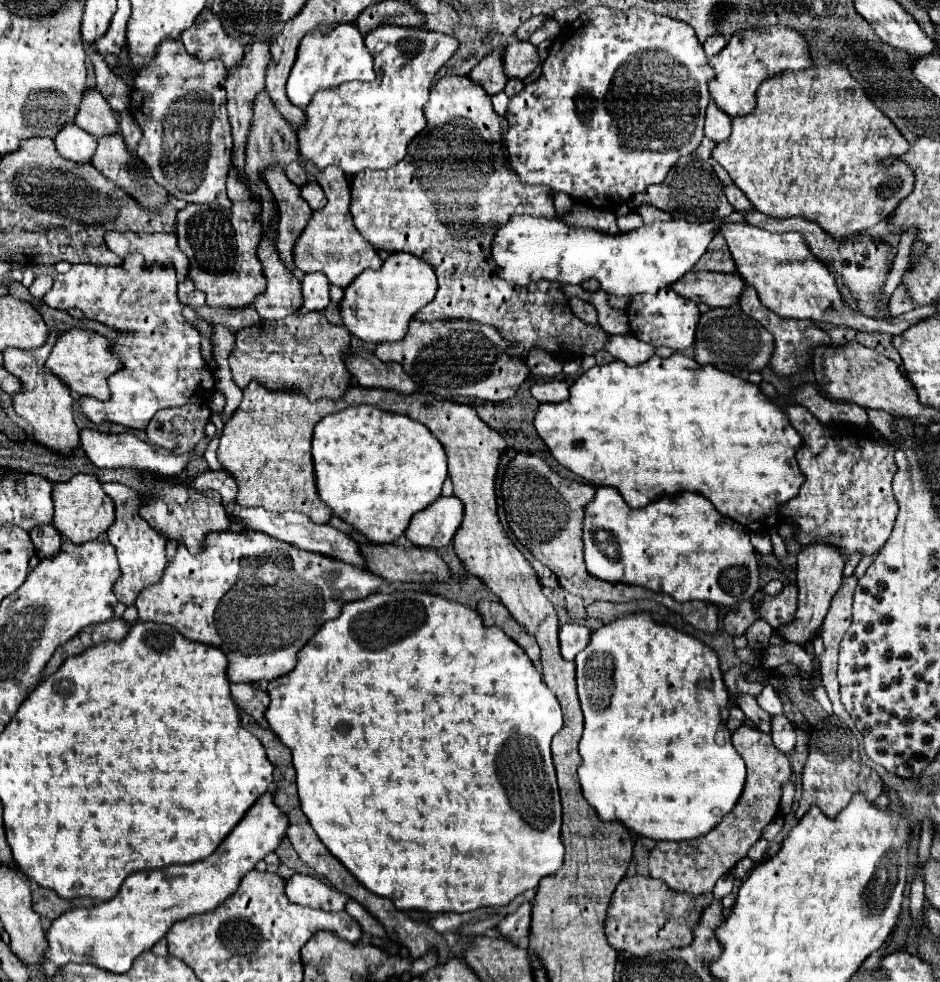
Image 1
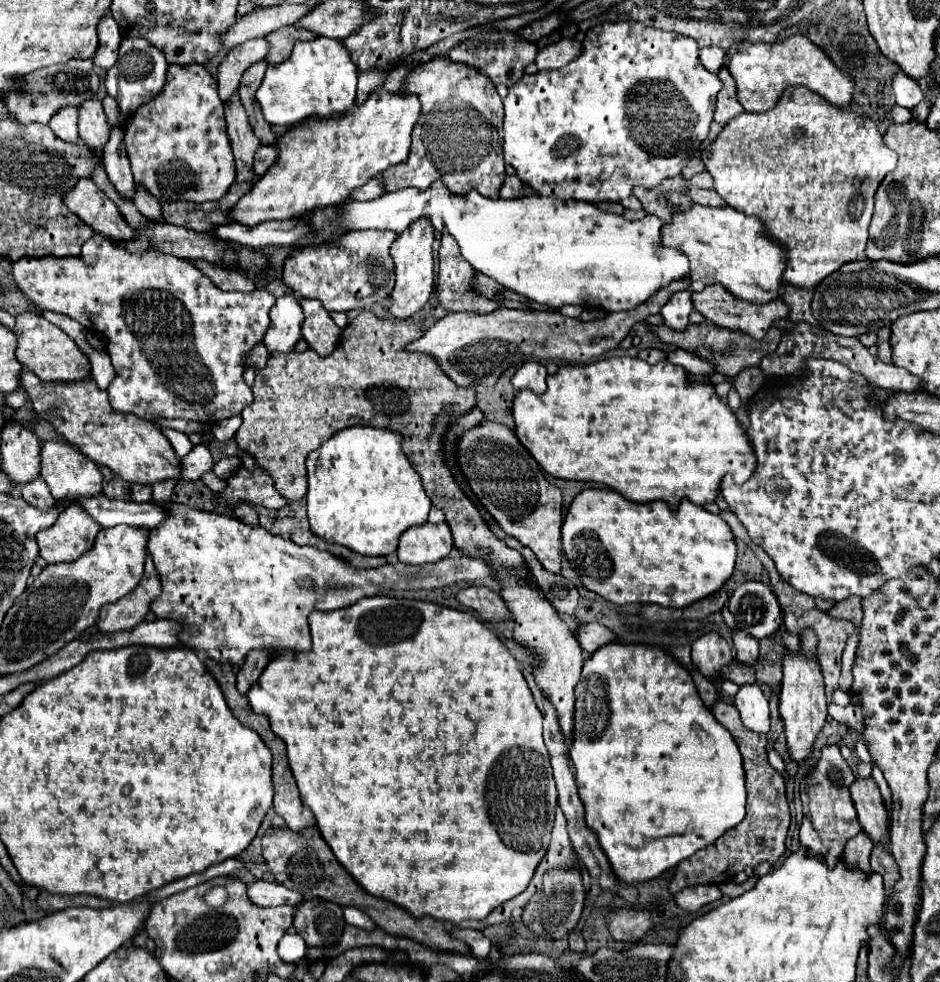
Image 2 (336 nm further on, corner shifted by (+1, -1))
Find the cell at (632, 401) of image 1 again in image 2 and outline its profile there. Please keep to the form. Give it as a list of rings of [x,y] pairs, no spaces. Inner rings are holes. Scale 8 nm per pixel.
[[[610,357],[602,361],[594,361],[590,365],[582,367],[562,367],[556,375],[548,377],[548,389],[542,395],[534,395],[532,391],[524,389],[516,395],[512,415],[516,421],[516,437],[520,443],[532,453],[532,457],[554,477],[558,479],[574,479],[574,481],[596,481],[604,483],[606,487],[618,491],[624,499],[636,501],[636,503],[650,503],[650,501],[666,501],[670,505],[676,505],[682,497],[688,497],[694,505],[706,505],[714,503],[716,497],[720,497],[720,485],[726,473],[730,473],[736,483],[744,483],[752,477],[756,467],[756,457],[752,455],[752,443],[748,441],[746,431],[742,429],[740,421],[736,419],[734,411],[728,403],[724,403],[712,385],[708,383],[692,383],[688,379],[688,371],[680,369],[678,365],[672,365],[670,361],[660,361],[656,365],[648,365],[646,361],[638,357]]]

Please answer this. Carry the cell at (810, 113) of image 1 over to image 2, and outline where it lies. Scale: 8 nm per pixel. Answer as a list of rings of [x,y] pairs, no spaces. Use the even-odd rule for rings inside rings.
[[[789,86],[784,89],[782,97],[778,99],[776,107],[770,111],[764,111],[762,115],[756,113],[740,113],[738,117],[734,117],[732,121],[728,121],[722,129],[722,133],[702,151],[702,161],[706,165],[706,171],[712,175],[714,179],[714,191],[734,209],[740,209],[746,215],[754,215],[760,217],[766,225],[766,233],[770,237],[774,237],[776,241],[784,243],[788,249],[788,267],[784,271],[784,281],[792,283],[796,287],[804,287],[804,289],[814,289],[824,277],[832,275],[836,269],[840,269],[840,265],[858,259],[864,249],[866,249],[866,241],[868,241],[868,223],[872,217],[872,207],[874,207],[874,193],[880,185],[880,181],[886,177],[886,173],[890,173],[896,167],[896,153],[892,149],[888,149],[884,145],[884,137],[878,131],[878,125],[872,117],[866,115],[858,115],[856,111],[848,108],[839,108],[830,105],[826,99],[820,99],[818,95],[810,101],[810,95],[813,95],[809,89],[804,86]]]

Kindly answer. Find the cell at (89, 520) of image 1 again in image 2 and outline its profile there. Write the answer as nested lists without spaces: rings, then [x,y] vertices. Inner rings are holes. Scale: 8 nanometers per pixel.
[[[72,501],[58,517],[58,521],[36,535],[40,557],[46,563],[76,561],[94,545],[94,537],[100,531],[96,521],[90,521],[88,513]]]

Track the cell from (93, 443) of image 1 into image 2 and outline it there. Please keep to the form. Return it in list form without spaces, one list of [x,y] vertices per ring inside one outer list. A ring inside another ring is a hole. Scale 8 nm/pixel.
[[[241,416],[230,417],[230,419],[224,419],[220,422],[217,422],[212,426],[211,432],[215,439],[220,442],[234,437],[236,431],[239,429],[242,424]]]

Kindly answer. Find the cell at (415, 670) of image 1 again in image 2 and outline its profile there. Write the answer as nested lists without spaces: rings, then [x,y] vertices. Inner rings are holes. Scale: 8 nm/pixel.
[[[384,595],[364,597],[344,609],[312,611],[310,631],[312,649],[284,651],[284,655],[272,657],[256,685],[248,691],[248,701],[252,711],[266,715],[272,731],[284,739],[300,799],[314,813],[322,837],[332,847],[340,865],[368,893],[404,907],[414,917],[428,915],[452,923],[460,923],[464,919],[486,919],[498,905],[520,895],[530,885],[536,867],[550,845],[558,805],[550,757],[542,739],[542,713],[536,707],[518,661],[472,613],[456,611],[430,601],[394,599]]]

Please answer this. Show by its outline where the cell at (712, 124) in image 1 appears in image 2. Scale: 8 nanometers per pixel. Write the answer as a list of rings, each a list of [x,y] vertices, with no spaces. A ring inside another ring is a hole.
[[[724,67],[724,69],[720,69],[718,77],[720,77],[720,81],[724,83],[724,87],[722,87],[722,89],[720,89],[720,93],[718,93],[718,103],[716,103],[714,121],[716,121],[716,123],[726,125],[732,117],[740,115],[744,109],[742,109],[742,105],[740,105],[740,103],[738,103],[738,99],[736,99],[736,85],[734,85],[732,75],[728,73],[728,69],[726,69],[726,67]]]

